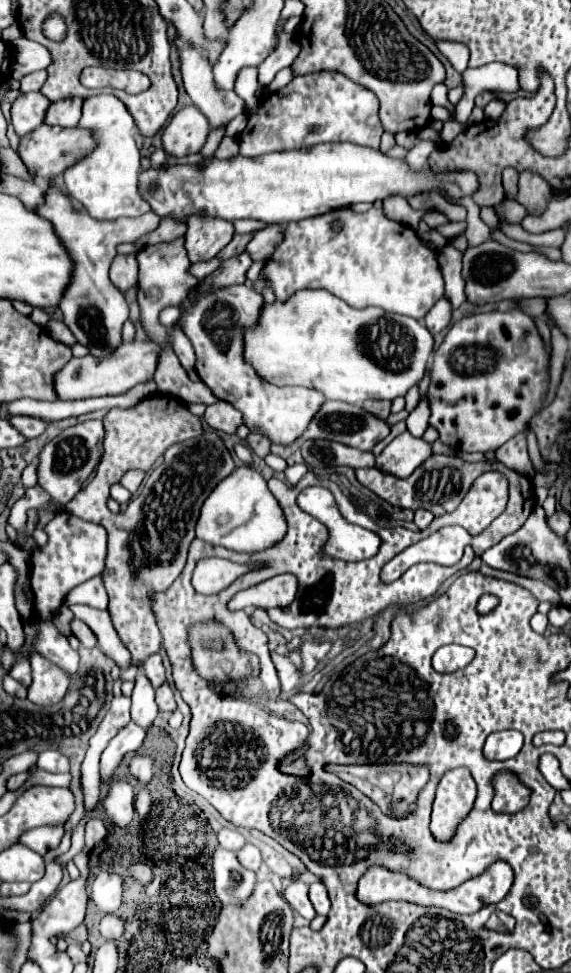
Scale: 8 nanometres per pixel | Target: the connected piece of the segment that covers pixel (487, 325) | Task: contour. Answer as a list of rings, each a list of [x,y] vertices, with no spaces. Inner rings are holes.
[[[492,311],[478,313],[456,321],[434,353],[430,369],[430,387],[426,399],[430,405],[430,427],[438,431],[438,439],[456,451],[496,451],[514,435],[522,433],[530,417],[540,409],[548,389],[548,353],[534,325],[524,311]]]

